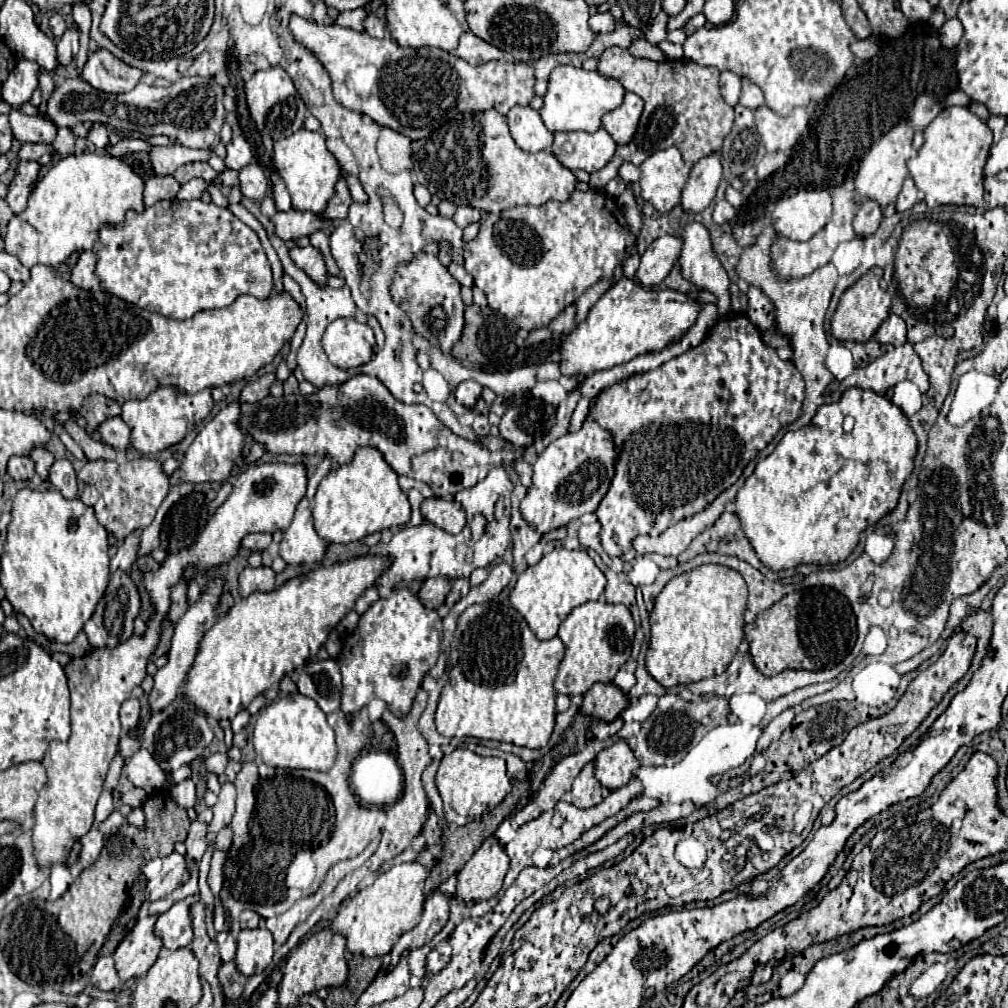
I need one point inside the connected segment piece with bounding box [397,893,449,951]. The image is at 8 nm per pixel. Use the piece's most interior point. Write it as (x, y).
(436, 913)

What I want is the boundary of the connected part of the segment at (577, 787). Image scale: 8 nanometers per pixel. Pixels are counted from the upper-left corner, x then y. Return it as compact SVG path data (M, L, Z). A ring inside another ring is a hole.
M587 763L581 773L575 777L573 787L571 787L571 795L573 795L573 805L587 809L587 807L595 807L601 803L601 783L595 779L593 775L593 763Z

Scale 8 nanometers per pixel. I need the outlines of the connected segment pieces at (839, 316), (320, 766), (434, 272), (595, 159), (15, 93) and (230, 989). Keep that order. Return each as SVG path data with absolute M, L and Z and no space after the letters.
M873 267L861 279L857 279L839 299L837 311L831 319L831 333L839 341L869 341L877 327L887 319L891 307L891 295L887 293L887 283L883 281L883 269Z
M301 693L279 697L257 713L253 745L255 753L263 759L263 763L271 767L329 771L337 755L335 733L327 723L325 713L313 699Z
M425 251L417 253L413 261L399 263L395 269L395 277L391 281L391 297L395 303L411 305L411 323L419 337L427 339L433 347L441 349L445 355L451 353L451 347L459 341L463 331L463 301L459 297L461 285L451 277L447 267L439 263L435 255Z
M603 127L593 135L585 131L557 131L551 145L551 151L561 165L571 171L585 169L587 173L605 167L613 157L615 149L615 141Z
M19 59L15 69L11 71L7 83L3 83L1 99L11 103L13 107L27 103L31 99L33 91L39 87L39 71L41 71L41 65L37 61Z
M231 961L231 963L223 963L221 969L219 969L219 981L223 985L223 991L225 991L225 997L235 1001L241 997L243 989L245 989L245 981L247 977L237 969L237 965Z

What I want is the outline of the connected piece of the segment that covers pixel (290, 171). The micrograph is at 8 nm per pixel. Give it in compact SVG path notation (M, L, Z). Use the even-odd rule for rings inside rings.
M299 129L291 137L279 139L275 143L273 163L275 163L277 173L285 181L285 187L289 189L289 195L293 199L293 209L321 213L327 207L329 199L335 195L335 183L341 175L341 169L333 153L325 147L323 133Z

